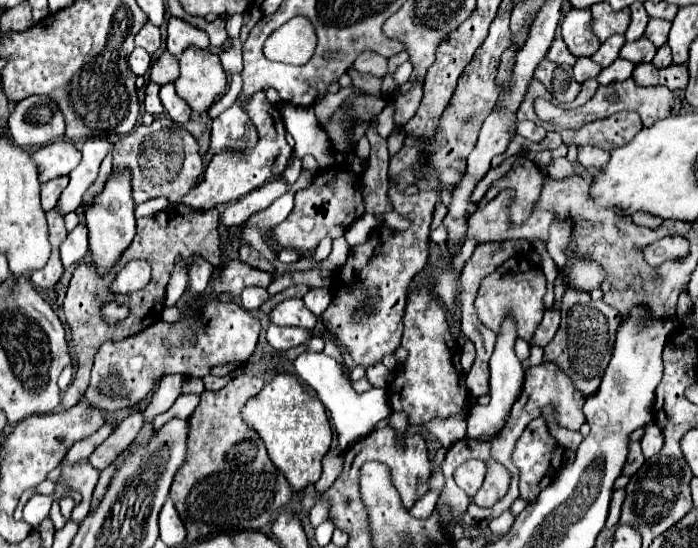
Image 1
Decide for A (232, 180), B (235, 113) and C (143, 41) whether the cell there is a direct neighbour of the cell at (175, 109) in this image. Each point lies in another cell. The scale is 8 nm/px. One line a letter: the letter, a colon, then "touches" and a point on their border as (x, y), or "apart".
A: apart
B: apart
C: apart

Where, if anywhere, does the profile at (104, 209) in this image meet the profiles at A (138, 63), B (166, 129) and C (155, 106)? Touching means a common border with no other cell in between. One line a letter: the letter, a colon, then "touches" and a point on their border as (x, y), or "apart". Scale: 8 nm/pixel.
A: apart
B: touches (131, 181)
C: apart

